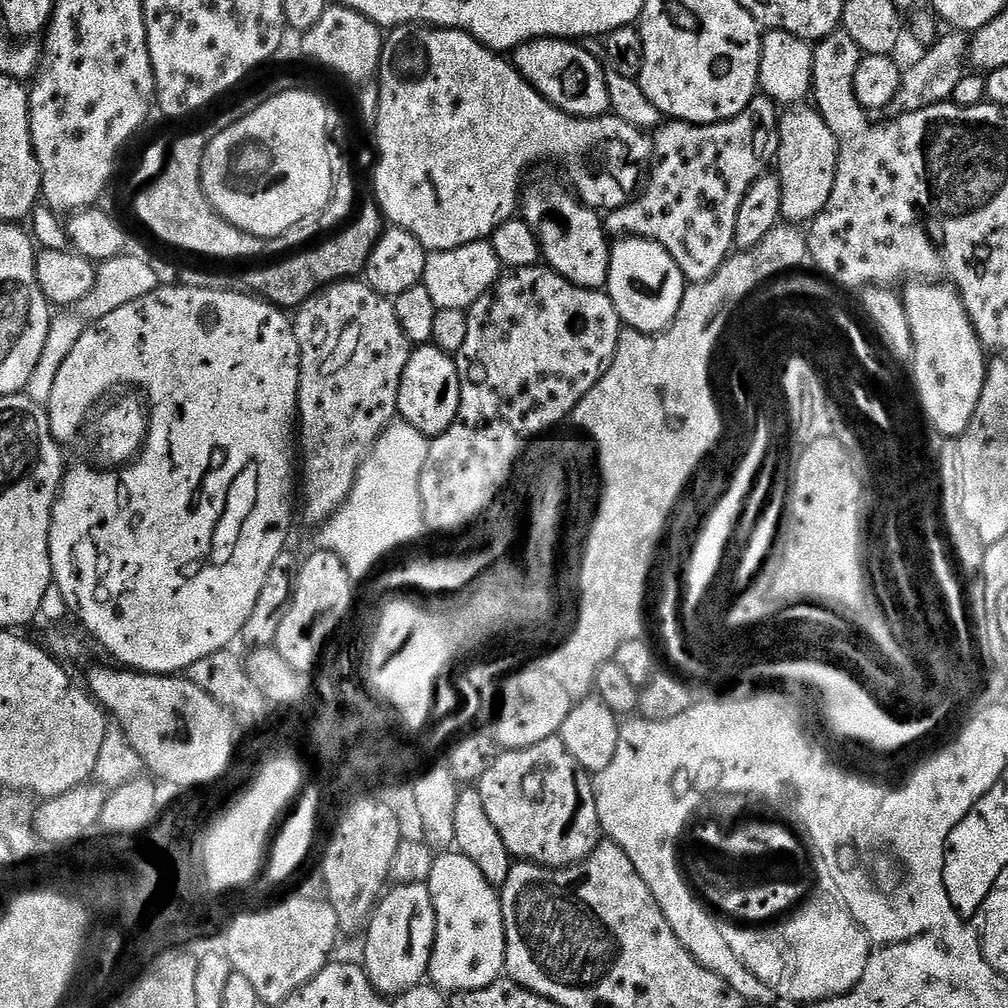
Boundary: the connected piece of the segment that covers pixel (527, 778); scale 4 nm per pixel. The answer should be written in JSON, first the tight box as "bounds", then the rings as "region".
{"bounds":[478,735,601,868],"region":[[[559,735],[529,748],[501,751],[478,787],[486,815],[517,861],[569,868],[585,860],[601,842],[593,777],[571,756]]]}

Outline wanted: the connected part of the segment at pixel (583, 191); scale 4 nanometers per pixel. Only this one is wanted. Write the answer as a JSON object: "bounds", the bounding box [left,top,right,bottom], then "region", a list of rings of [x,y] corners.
{"bounds":[374,24,652,252],"region":[[[402,24],[393,28],[385,35],[384,49],[380,59],[378,83],[380,86],[380,101],[378,102],[378,118],[374,127],[378,142],[378,161],[376,164],[376,193],[374,199],[384,213],[385,221],[389,225],[406,230],[418,238],[420,245],[428,252],[454,250],[458,246],[466,246],[470,242],[488,240],[498,226],[517,215],[522,191],[522,181],[531,164],[540,164],[543,160],[553,160],[561,164],[568,171],[567,179],[570,187],[583,204],[597,210],[611,210],[626,206],[634,199],[634,195],[641,187],[646,173],[650,168],[652,158],[652,142],[647,131],[630,126],[630,122],[622,122],[622,118],[605,114],[599,118],[585,118],[572,116],[551,104],[548,99],[536,91],[517,70],[515,63],[508,64],[503,55],[497,54],[480,41],[475,40],[470,32],[460,32],[456,28],[438,28],[423,24]]]}

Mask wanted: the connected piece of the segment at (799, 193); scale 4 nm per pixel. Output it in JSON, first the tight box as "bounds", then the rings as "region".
{"bounds":[774,106,840,226],"region":[[[796,106],[780,116],[780,141],[774,161],[775,175],[780,177],[782,186],[781,217],[793,226],[804,226],[811,222],[830,202],[830,190],[834,190],[834,178],[838,166],[840,145],[836,143],[830,126],[820,117],[820,113],[812,106]]]}

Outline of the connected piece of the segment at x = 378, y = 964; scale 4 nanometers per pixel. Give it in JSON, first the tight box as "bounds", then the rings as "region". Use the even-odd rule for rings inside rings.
{"bounds":[362,883,436,998],"region":[[[397,883],[389,887],[380,896],[367,921],[367,934],[362,967],[380,995],[395,998],[417,988],[428,975],[432,947],[436,941],[436,911],[427,883]]]}

